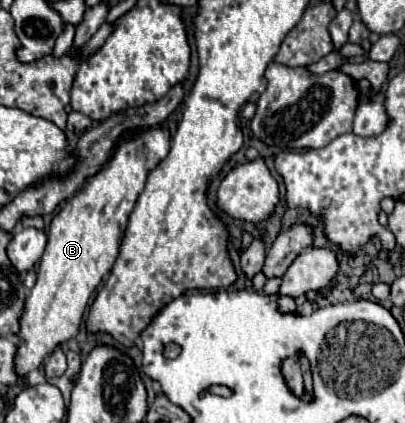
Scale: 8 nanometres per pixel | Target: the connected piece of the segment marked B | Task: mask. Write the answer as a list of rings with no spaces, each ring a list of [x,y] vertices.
[[[152,127],[152,131],[144,131],[144,135],[136,135],[136,139],[124,139],[120,147],[116,147],[116,155],[112,155],[112,163],[104,167],[104,171],[98,171],[94,177],[86,181],[86,185],[64,205],[64,209],[52,219],[50,231],[48,231],[48,243],[46,251],[40,261],[38,269],[38,281],[32,287],[30,297],[26,299],[24,313],[20,319],[20,339],[24,345],[18,345],[16,353],[16,373],[28,375],[28,371],[38,369],[40,363],[54,351],[56,345],[72,339],[78,333],[78,327],[82,323],[82,315],[86,311],[86,303],[90,301],[92,293],[104,279],[104,275],[112,269],[122,235],[128,225],[128,217],[134,209],[134,203],[138,195],[144,189],[148,173],[166,157],[170,147],[170,135],[162,127]]]

